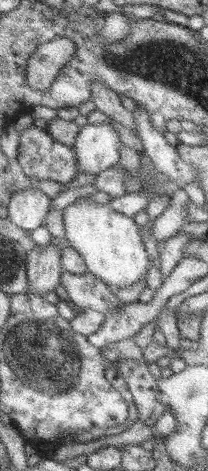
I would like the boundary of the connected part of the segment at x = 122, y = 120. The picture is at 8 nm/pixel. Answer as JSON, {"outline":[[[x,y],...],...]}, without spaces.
{"outline":[[[97,82],[92,85],[92,92],[94,92],[95,103],[100,112],[108,115],[114,122],[128,127],[138,134],[138,124],[136,124],[136,118],[134,114],[124,106],[122,98],[118,95],[118,92],[110,89],[108,85],[103,82]]]}

